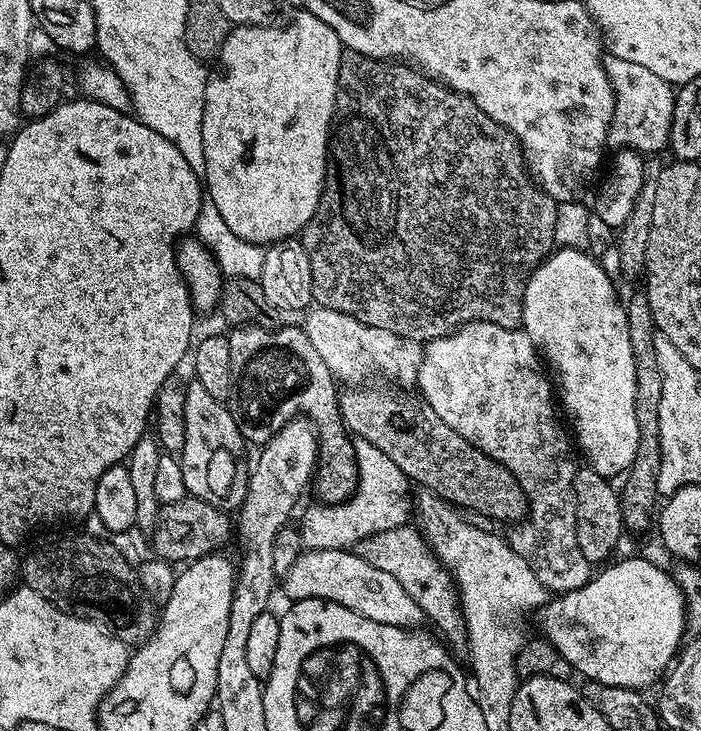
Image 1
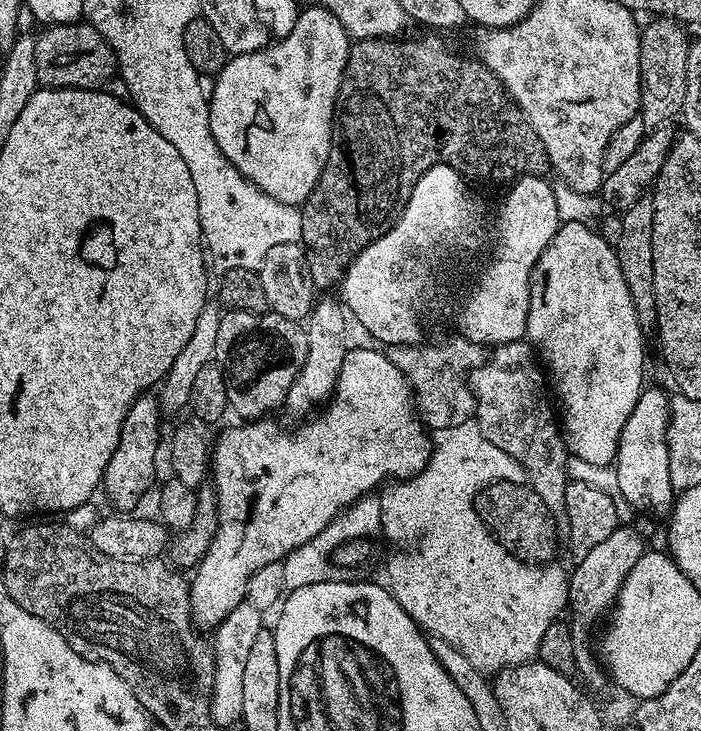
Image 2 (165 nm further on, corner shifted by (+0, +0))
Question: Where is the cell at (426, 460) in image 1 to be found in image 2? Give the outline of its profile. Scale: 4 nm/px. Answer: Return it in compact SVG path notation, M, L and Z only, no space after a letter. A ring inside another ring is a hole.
M498 482L487 485L477 499L476 512L489 532L500 541L501 546L519 560L526 564L555 561L557 517L552 515L546 502L542 502L540 495L527 483Z

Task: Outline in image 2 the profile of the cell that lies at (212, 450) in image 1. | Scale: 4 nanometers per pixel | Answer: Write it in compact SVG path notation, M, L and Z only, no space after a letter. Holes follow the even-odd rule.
M353 347L348 351L331 400L319 414L297 424L300 425L288 433L272 418L240 422L237 428L226 429L217 438L216 445L211 445L210 480L216 485L220 525L210 542L210 550L190 576L192 620L201 630L216 629L228 612L246 600L248 580L253 572L267 564L281 563L341 511L359 498L375 493L385 482L416 476L432 453L432 441L418 419L414 393L407 378L387 354L372 348Z

